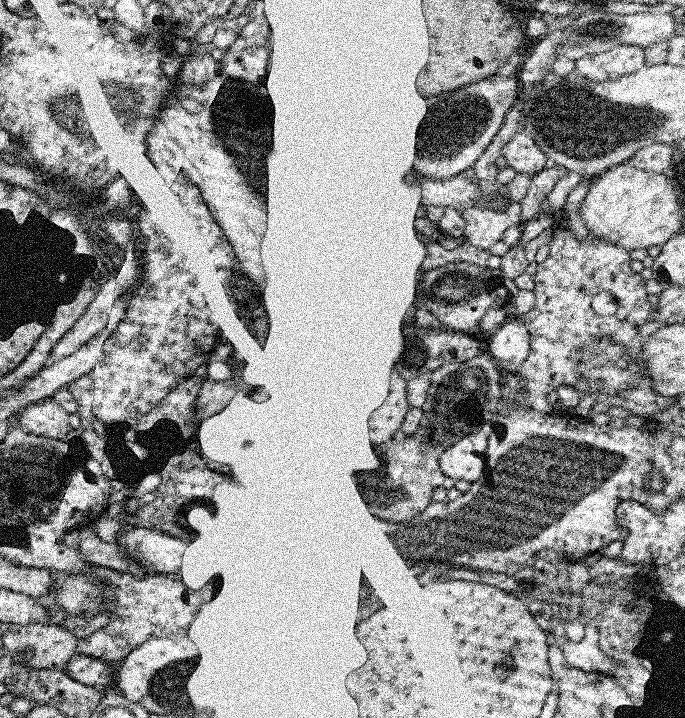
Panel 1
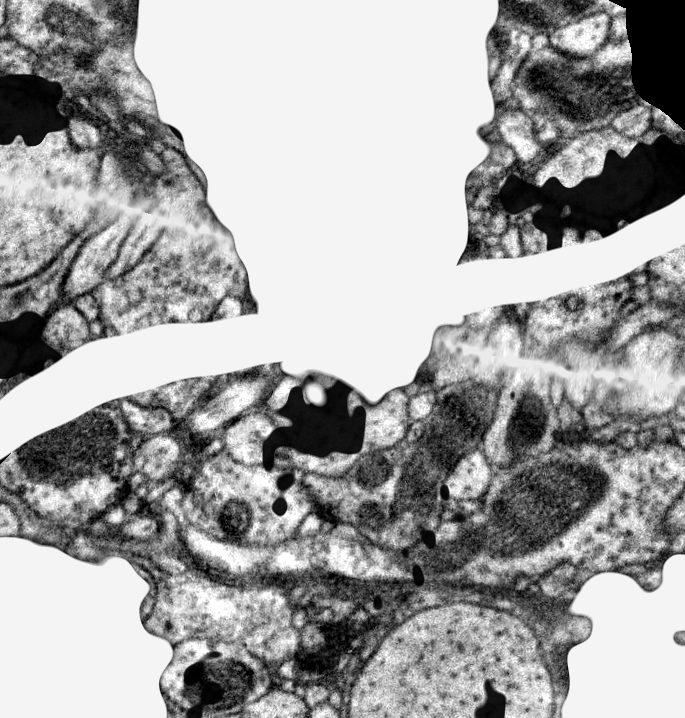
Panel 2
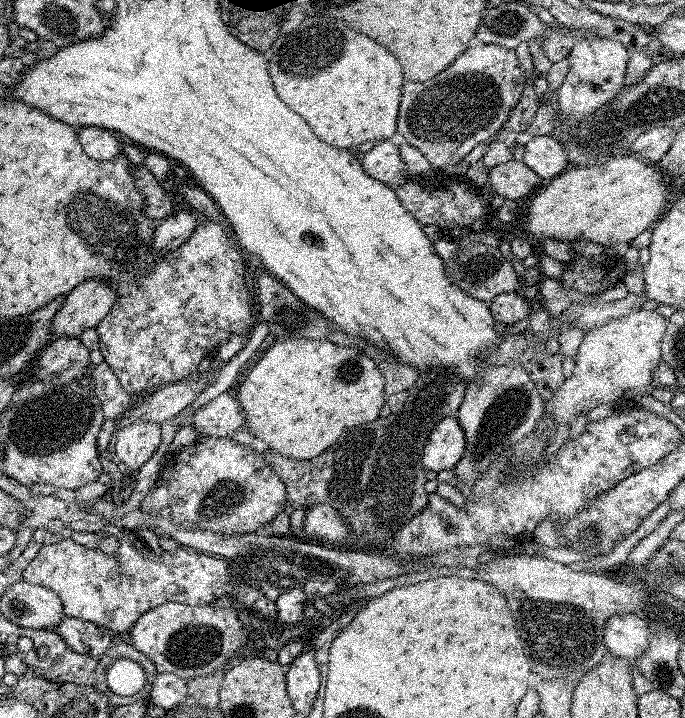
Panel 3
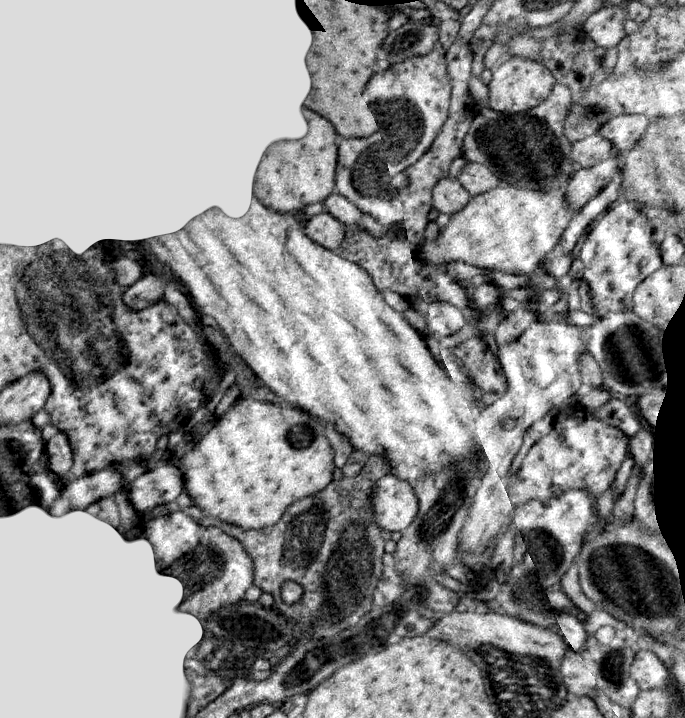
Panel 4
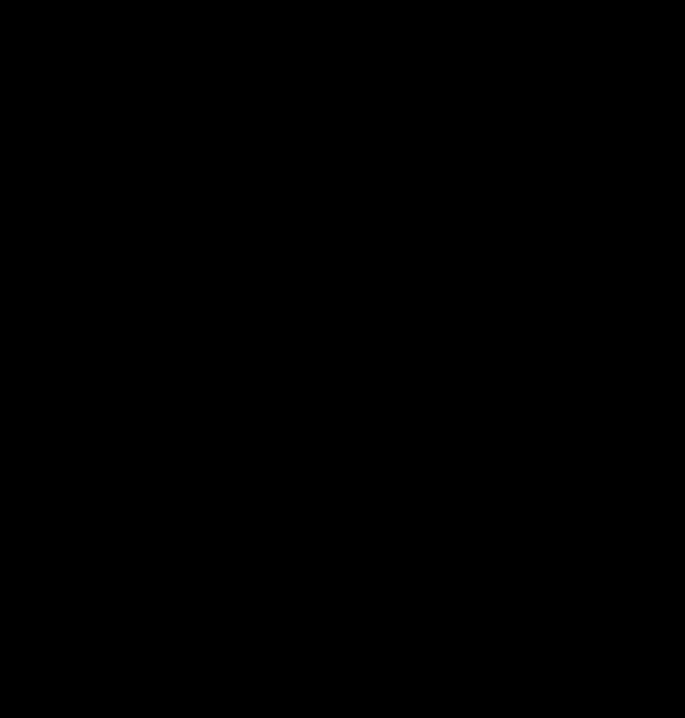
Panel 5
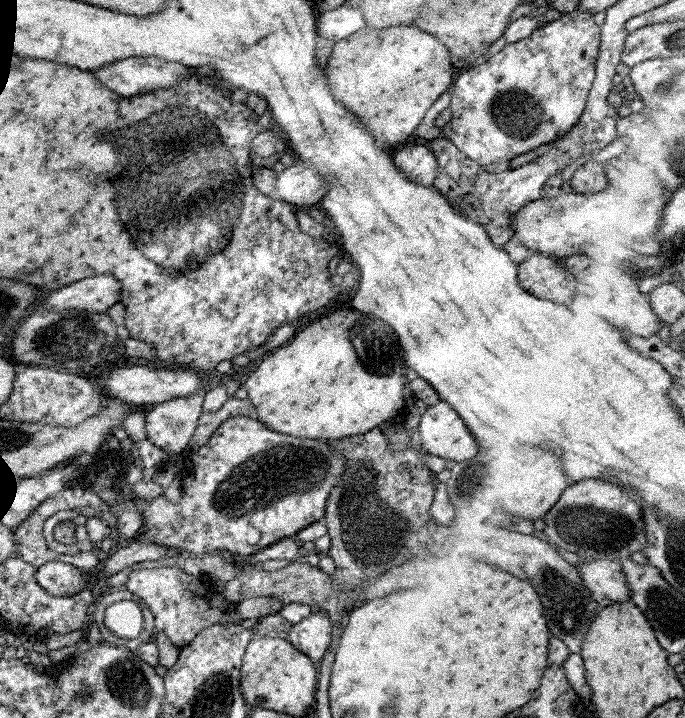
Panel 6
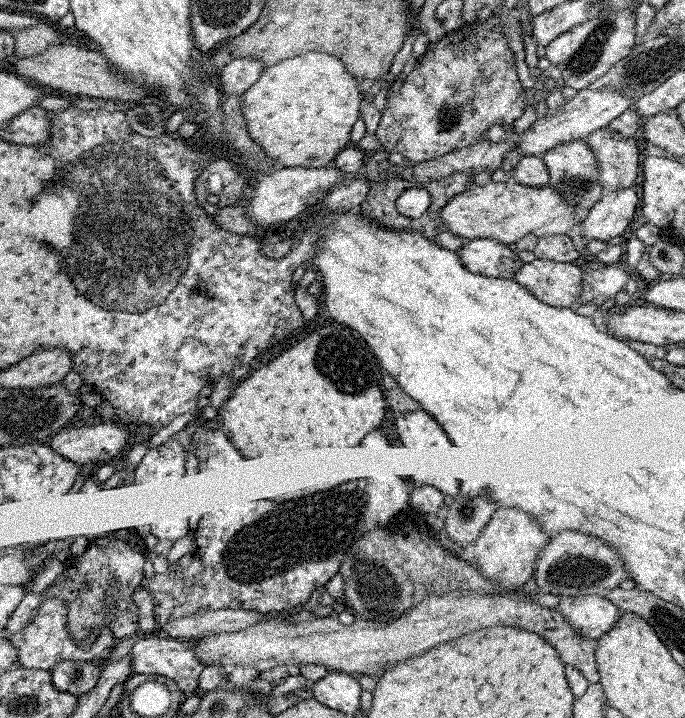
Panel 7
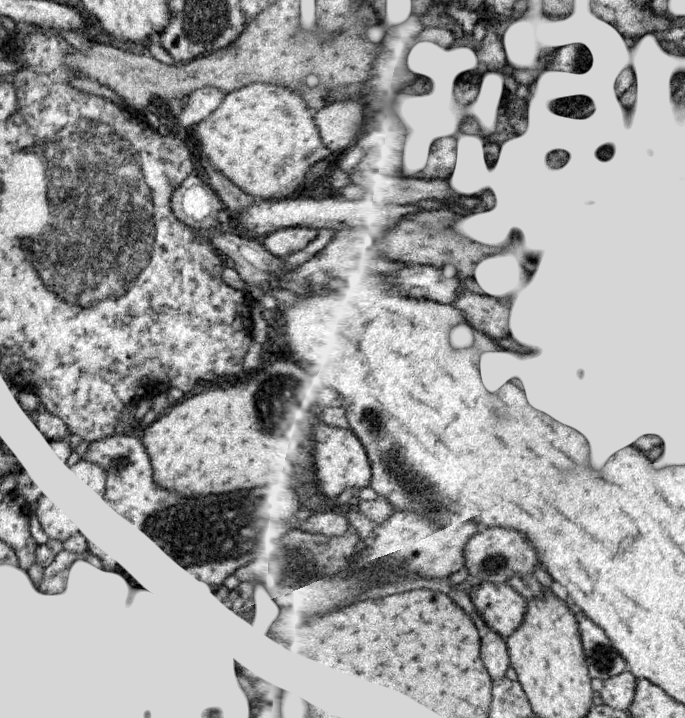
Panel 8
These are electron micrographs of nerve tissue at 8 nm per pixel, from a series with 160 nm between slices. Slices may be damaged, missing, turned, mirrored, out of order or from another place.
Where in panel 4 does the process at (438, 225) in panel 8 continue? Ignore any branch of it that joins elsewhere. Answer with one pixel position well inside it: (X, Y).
(509, 230)

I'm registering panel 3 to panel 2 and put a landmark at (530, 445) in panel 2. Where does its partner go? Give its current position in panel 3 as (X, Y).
(510, 416)

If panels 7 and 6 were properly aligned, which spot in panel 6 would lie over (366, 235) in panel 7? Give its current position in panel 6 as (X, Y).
(417, 227)

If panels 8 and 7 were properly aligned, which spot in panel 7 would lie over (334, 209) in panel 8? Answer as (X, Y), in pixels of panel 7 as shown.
(367, 173)

